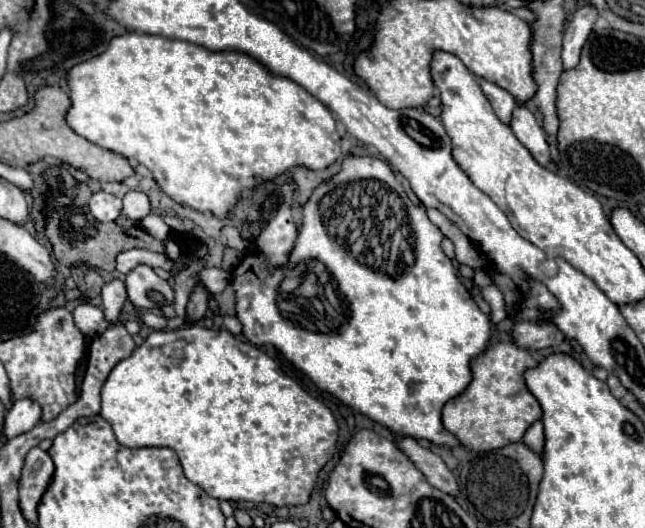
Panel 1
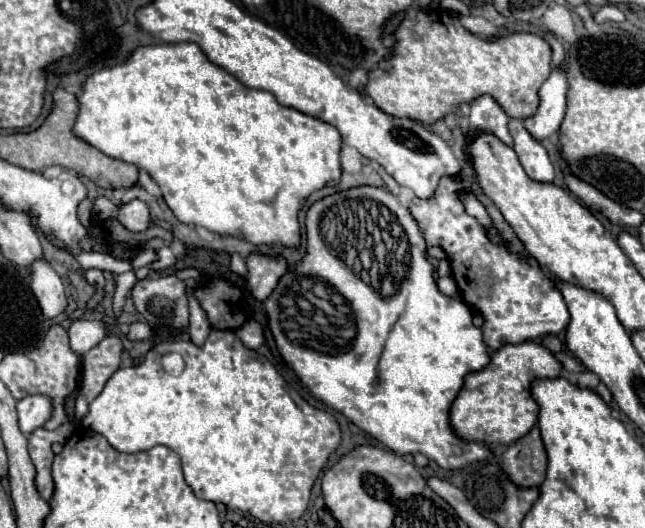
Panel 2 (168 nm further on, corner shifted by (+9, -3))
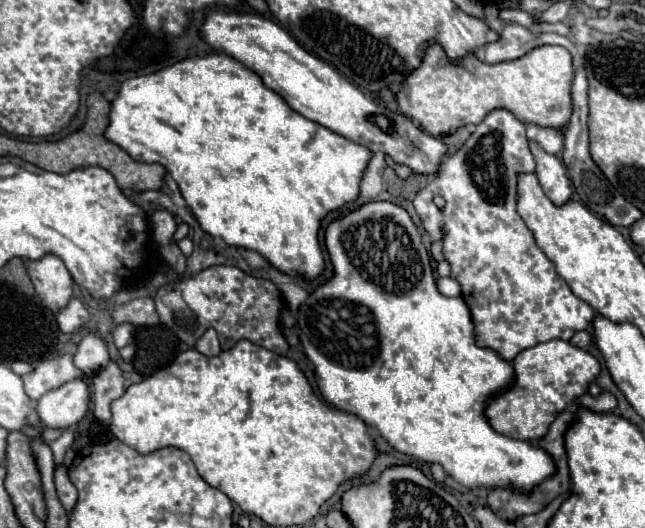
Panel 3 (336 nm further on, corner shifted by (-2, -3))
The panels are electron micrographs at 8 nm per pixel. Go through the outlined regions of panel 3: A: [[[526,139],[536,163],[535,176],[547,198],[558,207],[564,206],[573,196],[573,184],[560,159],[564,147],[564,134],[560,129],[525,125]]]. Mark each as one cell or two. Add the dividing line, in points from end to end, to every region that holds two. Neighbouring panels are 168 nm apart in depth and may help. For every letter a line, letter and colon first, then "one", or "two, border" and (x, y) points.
A: two, border (529, 141), (534, 140), (545, 151), (559, 156)

